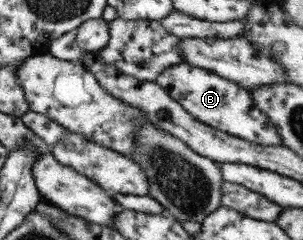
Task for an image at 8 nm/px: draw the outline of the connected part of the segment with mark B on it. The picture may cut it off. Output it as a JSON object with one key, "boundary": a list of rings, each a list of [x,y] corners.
{"boundary":[[[182,63],[168,67],[155,81],[162,86],[197,121],[233,137],[240,137],[253,144],[282,146],[281,136],[272,121],[256,104],[248,90],[233,81],[228,81],[210,71]]]}

